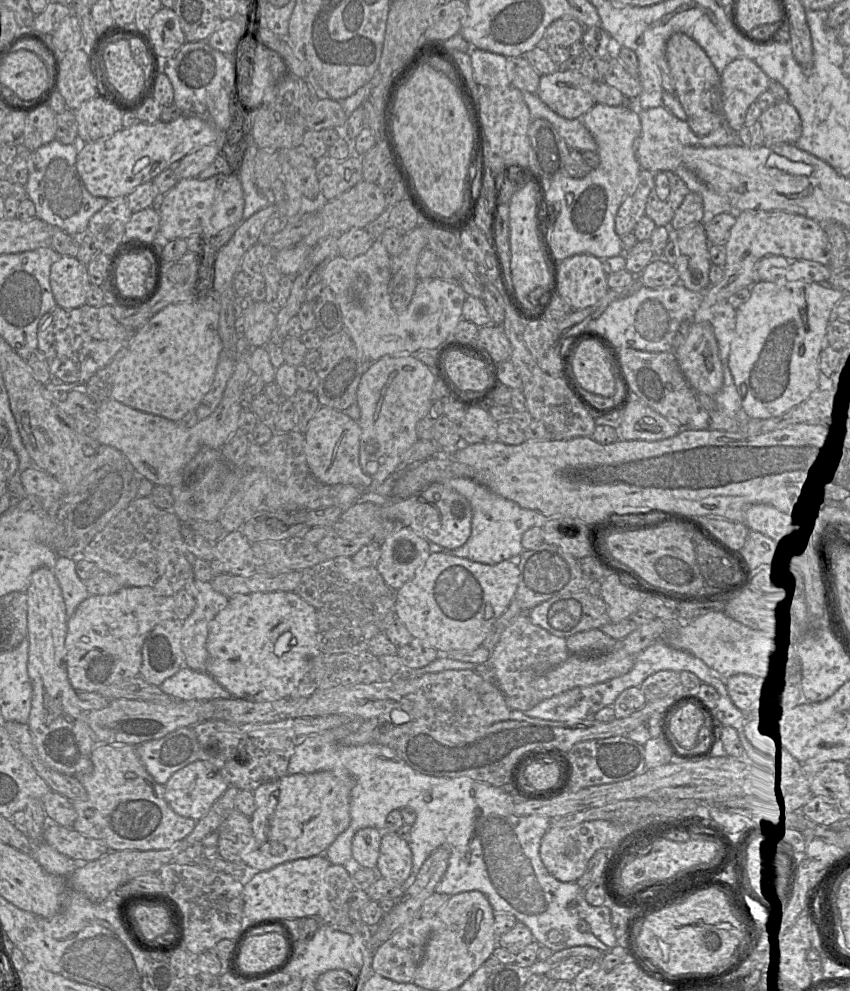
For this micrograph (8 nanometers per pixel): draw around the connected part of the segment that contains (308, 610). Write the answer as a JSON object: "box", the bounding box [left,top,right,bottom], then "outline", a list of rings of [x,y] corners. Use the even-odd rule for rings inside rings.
{"box":[206,592,318,702],"outline":[[[257,592],[233,596],[229,598],[227,605],[218,612],[209,624],[207,637],[209,658],[206,671],[225,687],[233,698],[260,702],[289,697],[295,691],[305,674],[309,671],[310,660],[318,655],[317,633],[318,627],[315,609],[295,592]]]}

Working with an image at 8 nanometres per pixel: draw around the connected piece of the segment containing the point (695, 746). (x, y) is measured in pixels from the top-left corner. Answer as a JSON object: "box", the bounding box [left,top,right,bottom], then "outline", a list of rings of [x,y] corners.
{"box":[669,704,715,755],"outline":[[[692,704],[683,705],[674,712],[669,720],[669,730],[684,751],[706,755],[715,746],[709,717]]]}

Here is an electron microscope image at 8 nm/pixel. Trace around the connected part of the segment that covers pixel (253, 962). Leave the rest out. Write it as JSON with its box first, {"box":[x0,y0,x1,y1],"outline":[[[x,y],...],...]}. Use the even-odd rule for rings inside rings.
{"box":[237,926,290,974],"outline":[[[269,926],[245,939],[237,963],[248,974],[263,974],[283,965],[289,955],[290,943],[285,932]]]}

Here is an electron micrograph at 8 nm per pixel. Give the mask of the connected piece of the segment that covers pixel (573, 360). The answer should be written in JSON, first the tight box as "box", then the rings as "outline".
{"box":[567,341,625,400],"outline":[[[583,341],[574,354],[567,358],[567,369],[581,388],[591,394],[618,400],[624,395],[625,384],[613,354],[595,341]]]}

